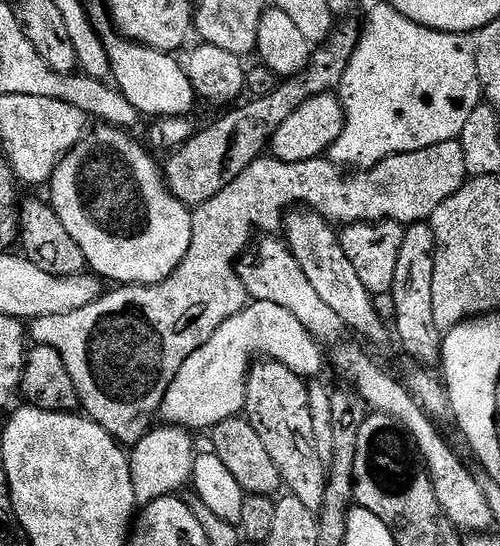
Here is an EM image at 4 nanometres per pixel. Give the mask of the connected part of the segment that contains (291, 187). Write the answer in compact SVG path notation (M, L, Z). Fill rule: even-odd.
M459 141L434 144L430 148L422 148L418 152L395 154L389 158L383 158L378 165L371 166L368 170L356 170L355 172L345 172L343 169L333 166L327 157L324 156L311 158L310 160L302 160L301 162L283 162L271 156L261 156L257 158L254 164L250 164L250 168L246 168L230 184L226 184L226 188L222 188L222 192L218 192L218 196L206 200L192 210L192 239L190 240L190 246L186 252L186 256L182 260L182 264L178 264L178 268L166 280L162 280L156 286L129 286L127 284L120 284L101 294L98 300L94 300L94 304L86 304L86 308L78 308L72 312L62 312L58 316L42 316L41 318L31 319L31 341L38 346L54 348L58 352L58 356L62 356L62 360L66 363L66 372L70 372L70 380L74 380L74 388L78 388L80 404L83 413L87 417L100 425L117 442L121 444L138 443L144 439L144 435L150 429L150 423L148 421L151 420L152 414L154 418L154 415L160 409L160 405L164 403L164 397L174 380L174 376L178 372L178 368L182 368L182 364L186 364L186 360L190 355L207 338L214 336L216 329L227 318L234 316L239 310L243 310L245 306L249 305L250 299L248 293L244 285L240 282L240 275L234 269L234 266L232 270L232 261L247 248L248 241L252 238L252 230L264 230L260 232L279 231L282 226L282 211L280 212L280 209L283 206L286 206L285 208L307 208L315 214L320 214L327 222L333 224L347 224L350 222L399 222L401 224L411 224L413 222L423 222L431 219L432 214L438 208L438 204L445 202L450 196L454 196L454 192L458 192L458 188L462 188L469 177L466 160L464 159L464 153L462 152Z

